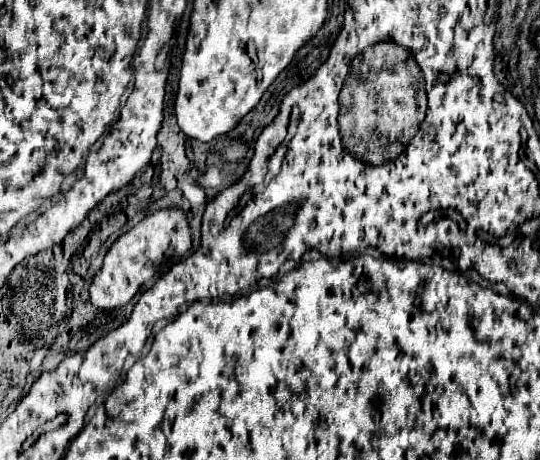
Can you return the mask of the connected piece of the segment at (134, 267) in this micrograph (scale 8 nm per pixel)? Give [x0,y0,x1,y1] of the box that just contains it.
[89,209,191,311]

